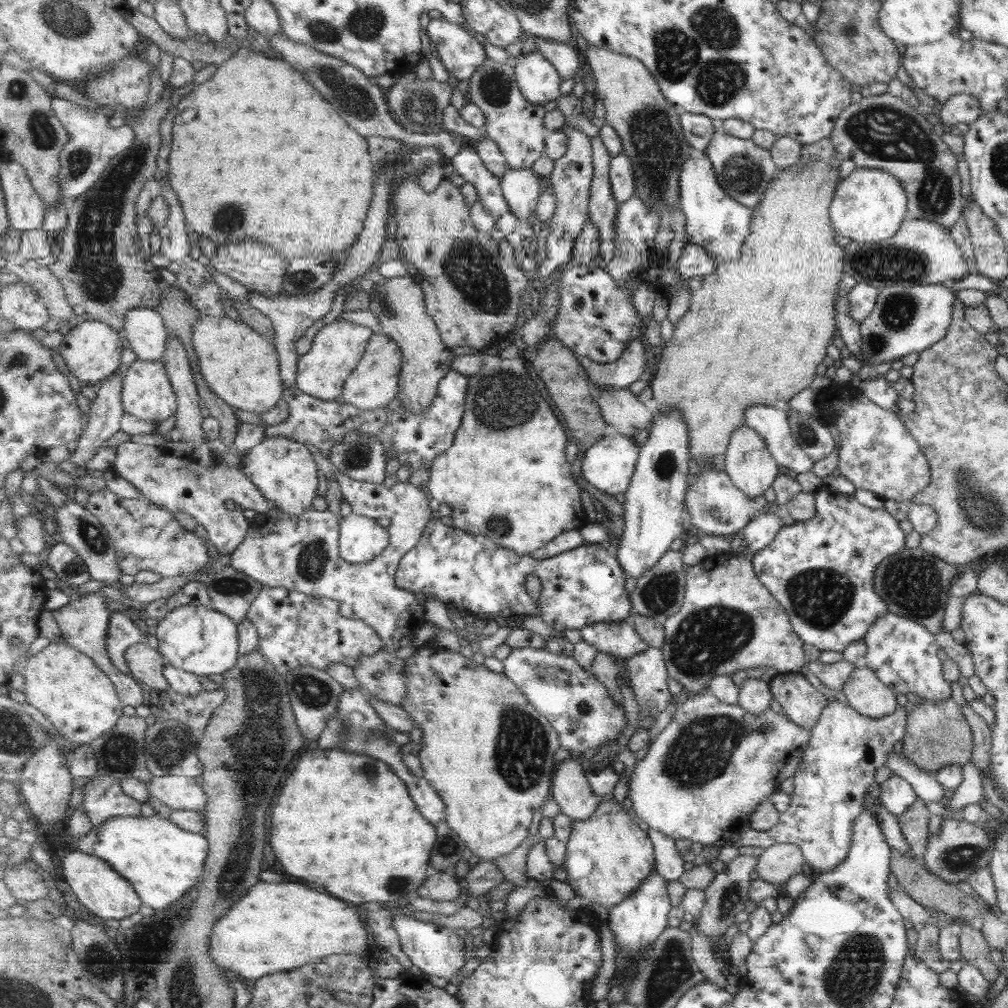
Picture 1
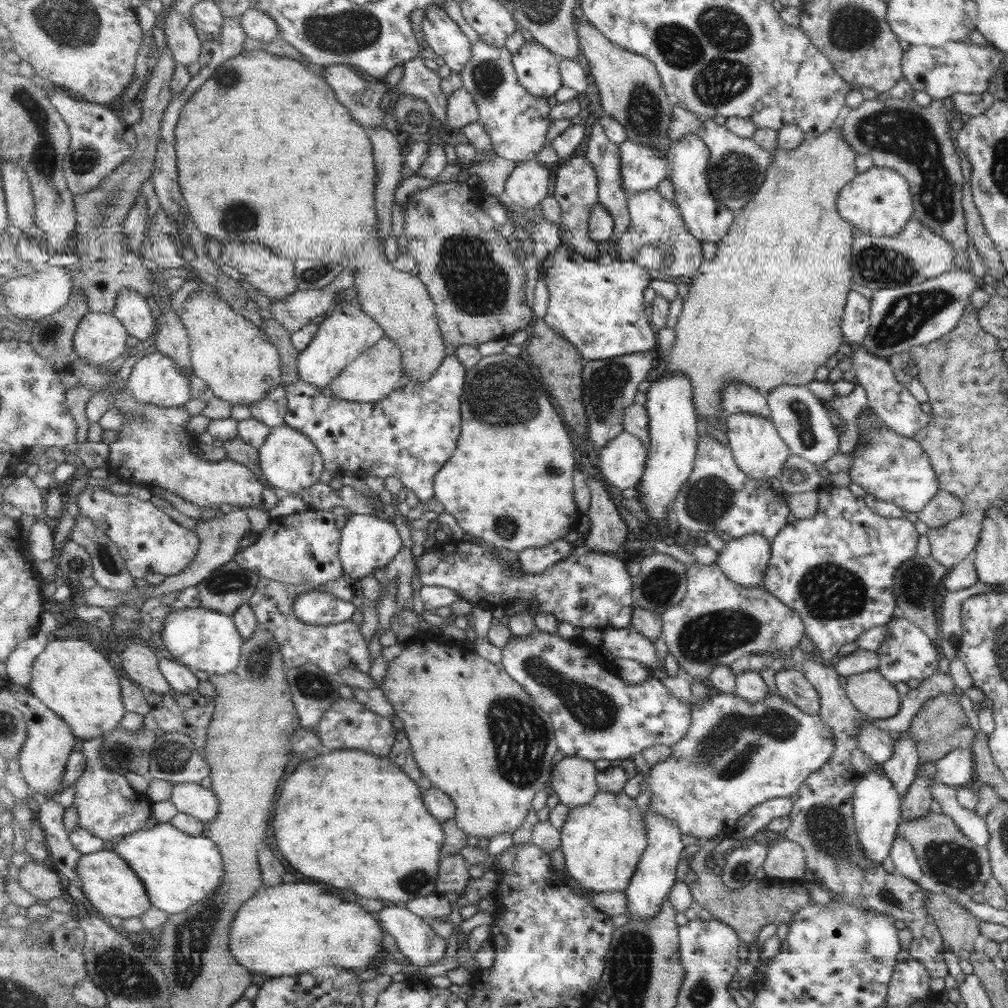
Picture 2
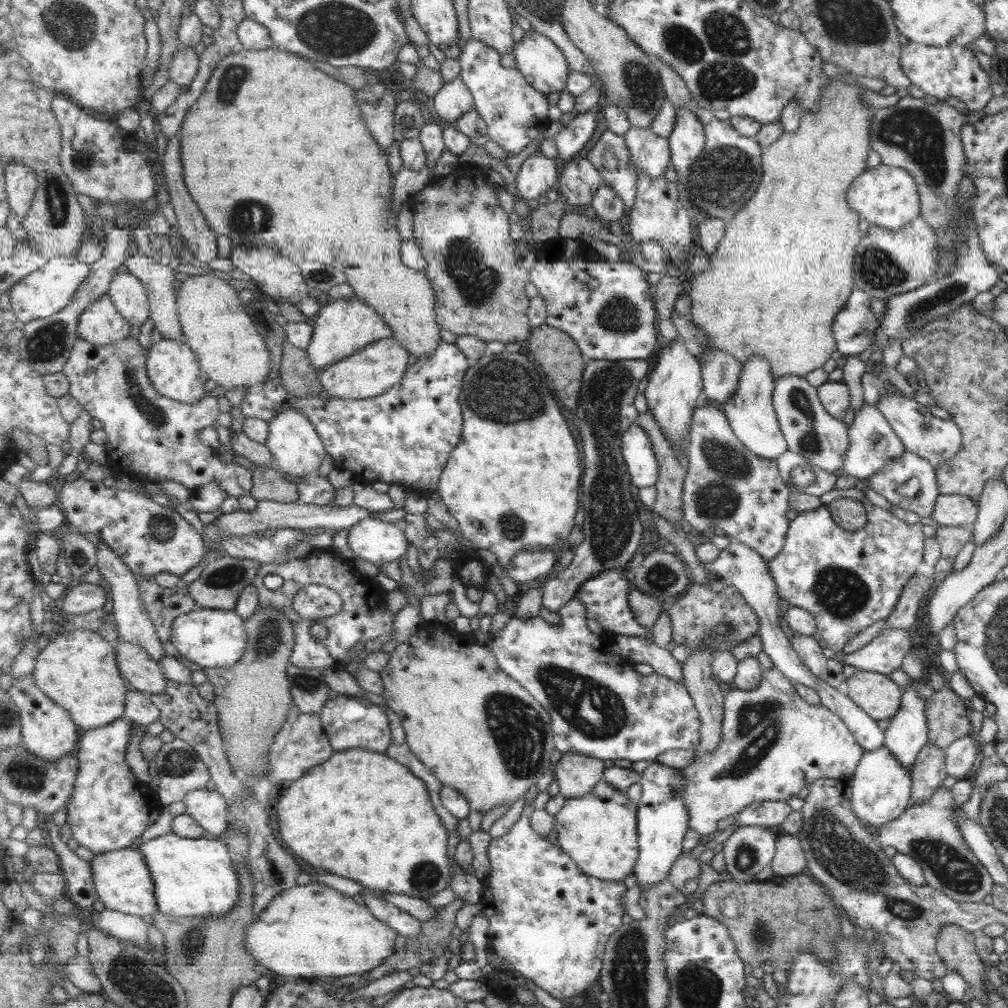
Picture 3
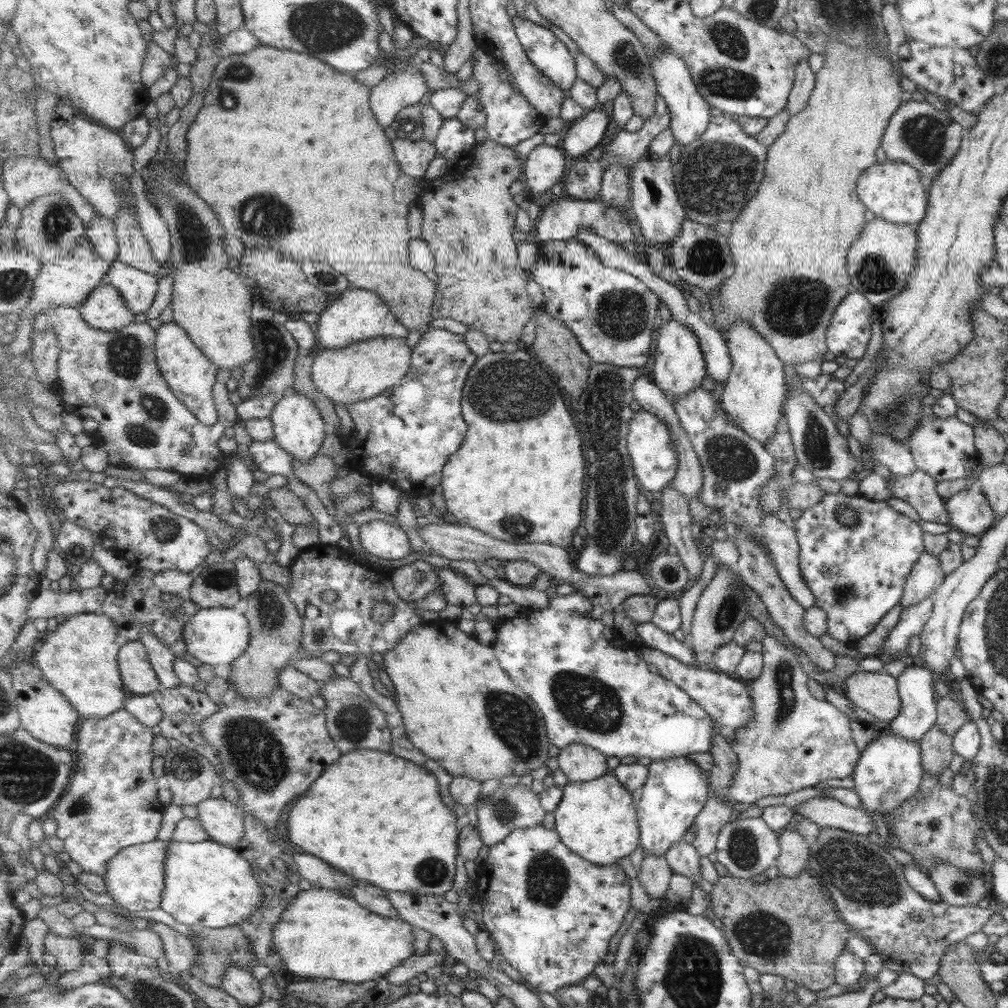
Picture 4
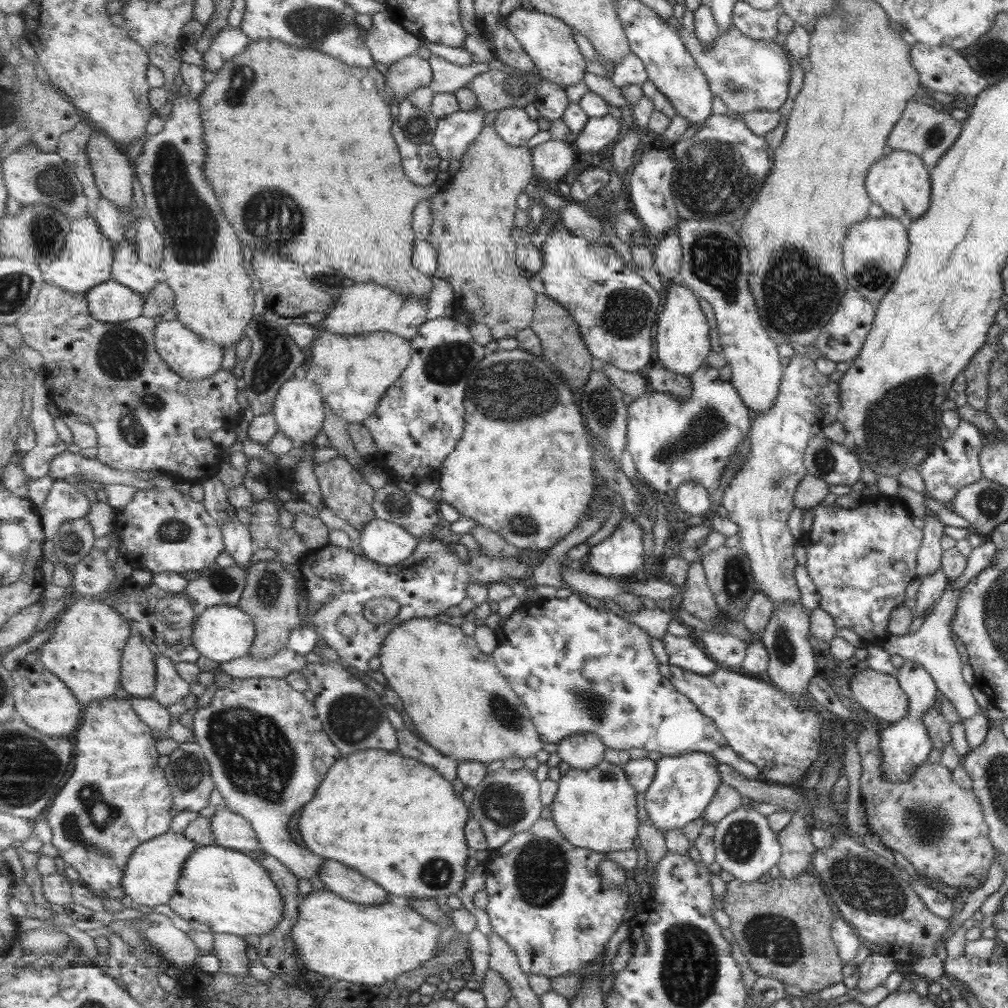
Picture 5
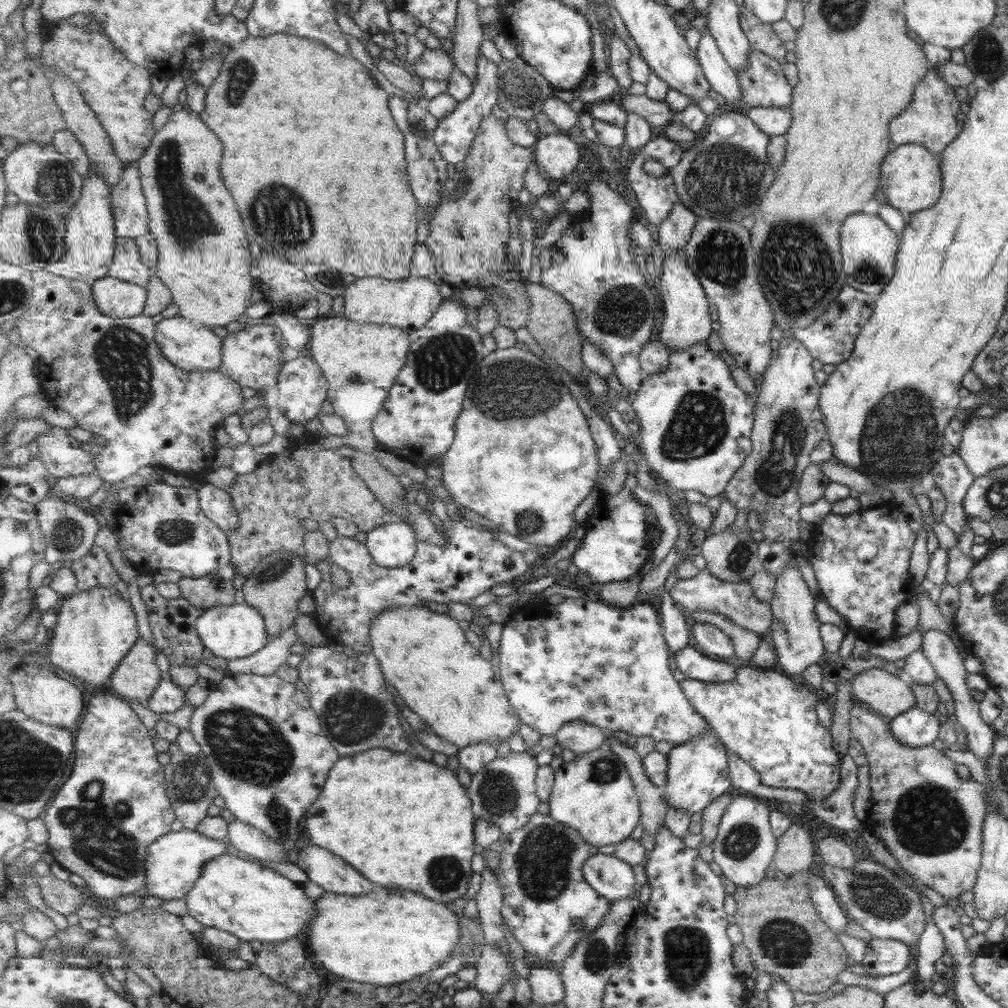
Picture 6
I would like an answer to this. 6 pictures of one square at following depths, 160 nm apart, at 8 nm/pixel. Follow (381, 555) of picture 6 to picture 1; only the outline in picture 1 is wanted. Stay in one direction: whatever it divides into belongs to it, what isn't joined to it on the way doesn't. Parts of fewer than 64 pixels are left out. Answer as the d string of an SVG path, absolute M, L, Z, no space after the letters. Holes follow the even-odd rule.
M353 511L340 520L340 554L350 564L371 563L391 542L390 534L375 519Z

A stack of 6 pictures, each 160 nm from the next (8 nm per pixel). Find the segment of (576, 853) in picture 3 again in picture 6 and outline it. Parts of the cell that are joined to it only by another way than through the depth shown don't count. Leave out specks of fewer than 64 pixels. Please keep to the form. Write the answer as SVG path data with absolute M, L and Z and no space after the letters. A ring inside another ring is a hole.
M607 742L597 750L573 761L562 763L556 770L554 789L548 802L550 815L561 824L579 831L593 846L609 846L631 838L639 826L640 796L625 763Z

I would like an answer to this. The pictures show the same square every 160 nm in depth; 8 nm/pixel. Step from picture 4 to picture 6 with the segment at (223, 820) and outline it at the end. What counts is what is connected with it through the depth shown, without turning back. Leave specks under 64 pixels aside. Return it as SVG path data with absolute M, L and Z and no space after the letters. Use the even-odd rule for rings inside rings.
M233 819L229 824L230 844L240 854L247 854L256 860L287 862L287 850L260 829L244 820Z

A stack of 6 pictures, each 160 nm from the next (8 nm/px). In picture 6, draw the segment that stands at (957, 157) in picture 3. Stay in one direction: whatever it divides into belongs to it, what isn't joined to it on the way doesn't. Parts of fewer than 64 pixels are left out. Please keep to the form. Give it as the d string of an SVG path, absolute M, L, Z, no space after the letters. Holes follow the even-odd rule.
M929 68L915 86L909 105L893 121L889 121L889 141L894 145L921 146L931 155L938 156L958 136L955 114L959 112L959 103L954 90Z

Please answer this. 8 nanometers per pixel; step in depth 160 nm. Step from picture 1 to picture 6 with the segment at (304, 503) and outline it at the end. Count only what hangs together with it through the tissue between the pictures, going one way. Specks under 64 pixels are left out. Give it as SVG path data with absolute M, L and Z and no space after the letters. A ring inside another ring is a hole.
M302 353L294 360L285 362L282 366L282 370L278 376L278 409L292 422L299 423L301 425L307 424L309 420L315 420L319 418L321 408L323 408L323 402L328 400L329 395L329 383L321 370L317 361L313 358L307 358Z

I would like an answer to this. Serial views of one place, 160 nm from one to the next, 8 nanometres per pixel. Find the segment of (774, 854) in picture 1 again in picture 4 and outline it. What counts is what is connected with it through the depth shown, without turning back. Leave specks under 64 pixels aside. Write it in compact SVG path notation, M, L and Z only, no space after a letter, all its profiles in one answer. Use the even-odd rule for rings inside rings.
M788 827L778 838L779 854L776 858L777 872L784 877L796 877L806 870L809 849L807 838L801 837L792 828Z

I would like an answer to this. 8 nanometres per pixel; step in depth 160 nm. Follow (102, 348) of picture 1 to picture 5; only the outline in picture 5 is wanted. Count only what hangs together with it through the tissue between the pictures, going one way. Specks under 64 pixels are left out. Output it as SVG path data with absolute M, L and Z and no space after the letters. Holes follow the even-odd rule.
M113 278L93 287L86 296L90 312L101 322L121 323L143 316L145 299Z

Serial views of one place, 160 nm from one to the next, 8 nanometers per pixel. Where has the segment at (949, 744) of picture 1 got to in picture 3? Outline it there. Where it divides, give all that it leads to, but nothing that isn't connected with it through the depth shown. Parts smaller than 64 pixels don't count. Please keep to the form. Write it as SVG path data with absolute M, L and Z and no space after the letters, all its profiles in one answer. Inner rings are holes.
M948 688L934 691L925 701L927 743L944 749L956 738L970 734L969 710Z

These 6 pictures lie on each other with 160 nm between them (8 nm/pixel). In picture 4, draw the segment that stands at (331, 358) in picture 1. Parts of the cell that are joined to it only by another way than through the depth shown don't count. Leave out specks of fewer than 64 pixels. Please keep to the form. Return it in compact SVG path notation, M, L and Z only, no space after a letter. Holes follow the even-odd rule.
M358 286L347 289L338 297L332 298L328 307L320 313L320 319L315 328L321 348L331 350L381 336L405 339L411 331L400 323L376 292Z

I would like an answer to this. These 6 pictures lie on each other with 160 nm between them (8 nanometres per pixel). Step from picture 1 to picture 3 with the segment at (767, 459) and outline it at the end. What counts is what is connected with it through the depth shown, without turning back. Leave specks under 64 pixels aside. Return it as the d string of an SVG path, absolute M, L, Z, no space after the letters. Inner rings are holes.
M751 355L749 361L743 364L740 385L736 395L723 404L724 412L730 420L732 429L739 440L757 456L776 460L787 450L787 442L780 431L779 421L776 419L776 411L773 408L773 387L775 378L771 372L771 364L761 355Z

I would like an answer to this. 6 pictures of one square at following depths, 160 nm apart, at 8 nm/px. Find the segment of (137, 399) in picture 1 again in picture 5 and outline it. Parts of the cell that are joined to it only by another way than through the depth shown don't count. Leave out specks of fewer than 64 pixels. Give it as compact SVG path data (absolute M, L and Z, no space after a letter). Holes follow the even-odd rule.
M178 318L158 323L156 349L169 369L189 382L199 382L209 378L223 368L223 349L212 340L207 340L193 332L193 329L187 328Z

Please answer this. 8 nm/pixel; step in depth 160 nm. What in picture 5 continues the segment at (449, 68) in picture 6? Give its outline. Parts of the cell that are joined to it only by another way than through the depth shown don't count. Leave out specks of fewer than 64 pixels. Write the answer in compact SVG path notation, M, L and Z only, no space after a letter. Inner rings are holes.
M417 54L394 62L387 74L389 100L395 99L399 104L417 87L430 87L433 76L431 63Z

